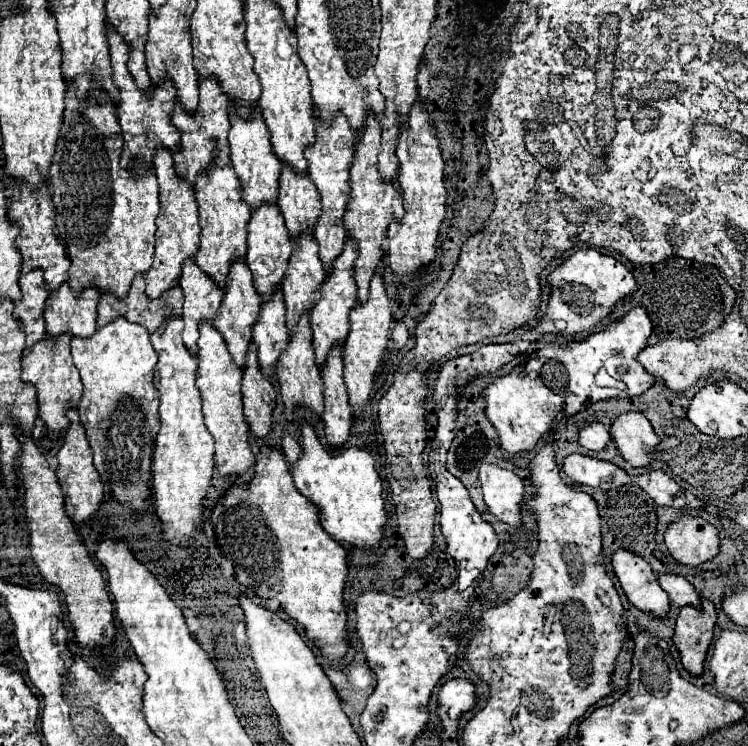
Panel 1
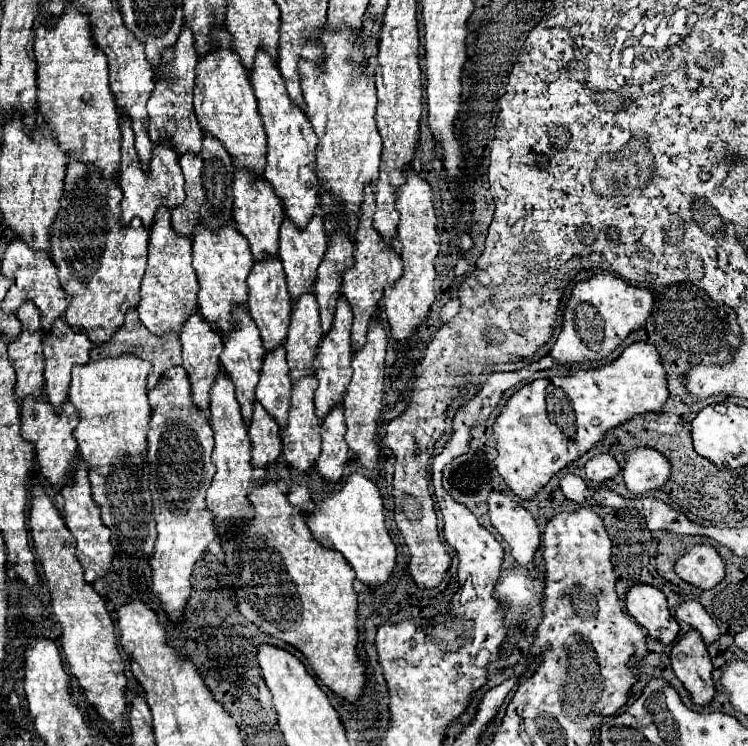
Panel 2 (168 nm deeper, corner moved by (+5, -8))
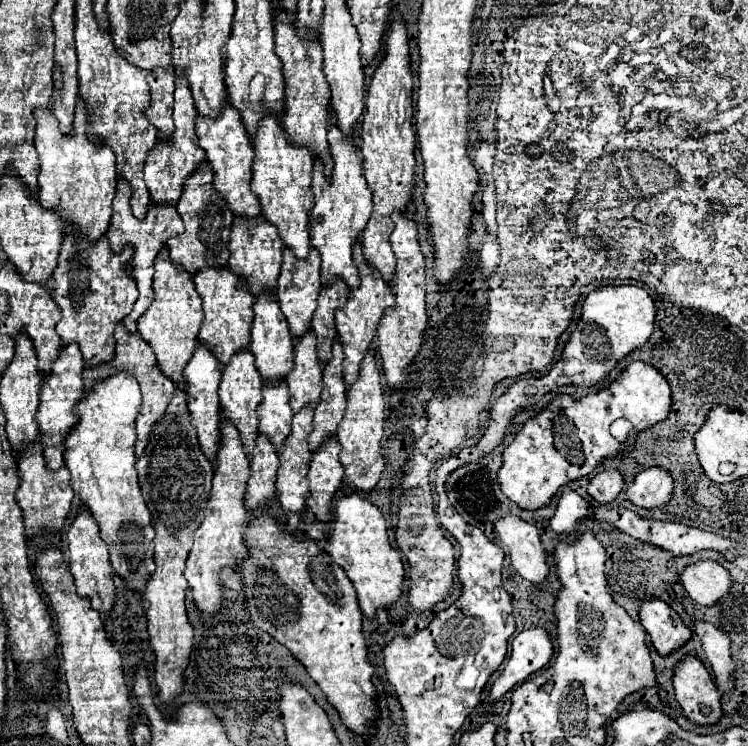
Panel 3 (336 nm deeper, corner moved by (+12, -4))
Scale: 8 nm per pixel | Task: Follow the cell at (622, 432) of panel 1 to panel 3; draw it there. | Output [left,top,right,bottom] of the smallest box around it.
[626,468,672,510]

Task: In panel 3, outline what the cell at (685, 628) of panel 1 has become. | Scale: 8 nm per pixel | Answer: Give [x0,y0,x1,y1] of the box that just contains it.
[674,656,722,726]

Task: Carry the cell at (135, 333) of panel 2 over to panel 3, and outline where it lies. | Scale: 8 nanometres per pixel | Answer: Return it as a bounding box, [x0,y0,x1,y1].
[84,322,176,458]

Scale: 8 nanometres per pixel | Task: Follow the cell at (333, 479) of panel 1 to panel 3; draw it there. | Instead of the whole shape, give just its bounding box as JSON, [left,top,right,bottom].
[324,492,404,620]

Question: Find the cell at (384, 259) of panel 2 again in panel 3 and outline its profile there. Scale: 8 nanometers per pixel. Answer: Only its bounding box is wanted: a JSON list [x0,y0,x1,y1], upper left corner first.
[336,244,394,386]

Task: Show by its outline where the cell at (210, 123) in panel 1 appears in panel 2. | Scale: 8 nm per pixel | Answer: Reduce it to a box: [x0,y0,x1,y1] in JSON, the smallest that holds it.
[171,132,233,236]

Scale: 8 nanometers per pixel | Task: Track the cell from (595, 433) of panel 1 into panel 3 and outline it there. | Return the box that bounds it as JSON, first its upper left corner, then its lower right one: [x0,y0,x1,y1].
[588,470,624,504]

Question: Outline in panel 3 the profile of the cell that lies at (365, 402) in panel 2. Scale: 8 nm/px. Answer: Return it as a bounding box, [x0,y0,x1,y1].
[338,354,384,492]

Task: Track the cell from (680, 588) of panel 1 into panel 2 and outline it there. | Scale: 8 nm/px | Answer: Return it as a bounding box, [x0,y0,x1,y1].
[675,598,719,644]

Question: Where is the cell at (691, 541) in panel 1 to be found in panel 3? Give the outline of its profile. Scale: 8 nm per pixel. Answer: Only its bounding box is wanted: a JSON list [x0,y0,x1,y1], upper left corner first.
[682,560,732,606]

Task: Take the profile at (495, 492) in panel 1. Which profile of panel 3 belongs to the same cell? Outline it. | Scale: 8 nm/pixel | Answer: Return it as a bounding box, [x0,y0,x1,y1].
[494,516,550,584]

